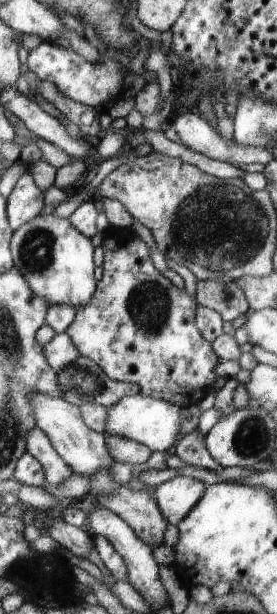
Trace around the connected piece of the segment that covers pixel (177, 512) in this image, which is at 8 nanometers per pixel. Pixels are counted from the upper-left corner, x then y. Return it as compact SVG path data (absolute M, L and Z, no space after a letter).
M176 475L155 488L154 496L166 522L177 524L198 504L207 485L192 476Z

